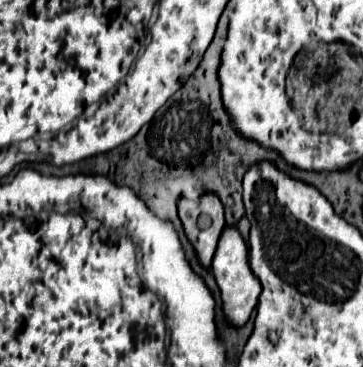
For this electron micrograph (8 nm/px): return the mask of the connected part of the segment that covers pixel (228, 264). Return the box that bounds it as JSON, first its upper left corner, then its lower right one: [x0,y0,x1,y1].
[213,226,261,328]

